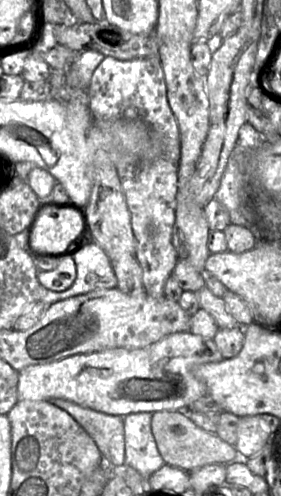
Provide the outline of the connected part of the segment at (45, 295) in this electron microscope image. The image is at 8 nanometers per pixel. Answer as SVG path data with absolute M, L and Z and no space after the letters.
M91 242L82 246L72 258L76 265L76 278L73 284L62 292L48 290L39 284L38 303L51 305L91 291L117 287L114 269L107 255L96 243Z

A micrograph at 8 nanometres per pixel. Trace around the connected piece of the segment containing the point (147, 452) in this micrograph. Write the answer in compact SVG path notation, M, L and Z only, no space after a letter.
M138 412L122 416L124 429L124 464L149 477L165 463L151 431L152 413Z

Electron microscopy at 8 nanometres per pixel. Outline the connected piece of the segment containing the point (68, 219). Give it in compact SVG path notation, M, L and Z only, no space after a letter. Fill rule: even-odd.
M45 208L35 219L29 232L31 247L42 253L64 251L71 243L78 242L82 233L82 217L73 209Z

